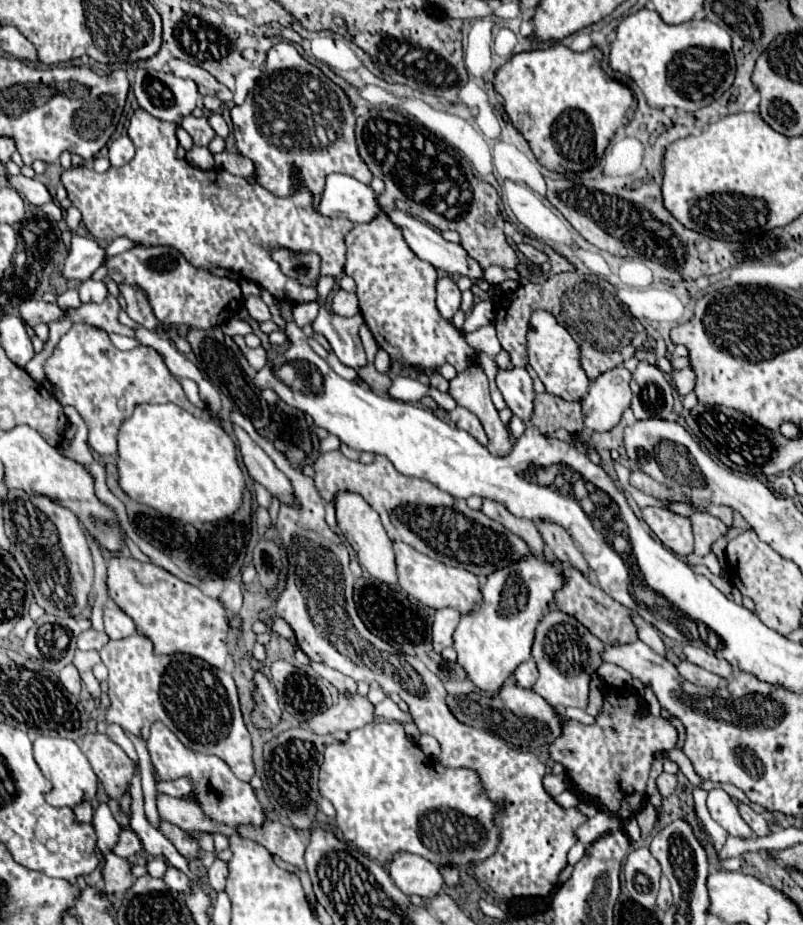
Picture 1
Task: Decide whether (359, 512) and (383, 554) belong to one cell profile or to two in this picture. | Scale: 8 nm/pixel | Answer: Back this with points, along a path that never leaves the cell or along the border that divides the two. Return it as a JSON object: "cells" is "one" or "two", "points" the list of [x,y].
{"cells":"one","points":[[370,533]]}

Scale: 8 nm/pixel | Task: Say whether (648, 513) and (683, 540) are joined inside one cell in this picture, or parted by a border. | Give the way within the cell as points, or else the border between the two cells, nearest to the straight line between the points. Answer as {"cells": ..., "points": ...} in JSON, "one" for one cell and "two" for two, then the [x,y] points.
{"cells":"one","points":[[663,525]]}

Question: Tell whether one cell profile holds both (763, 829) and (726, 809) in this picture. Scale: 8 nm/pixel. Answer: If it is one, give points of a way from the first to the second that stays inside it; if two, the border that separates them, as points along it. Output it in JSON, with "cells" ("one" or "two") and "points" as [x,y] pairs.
{"cells":"two","points":[[737,802],[737,806],[740,815],[742,816],[742,819],[744,819],[744,821],[750,826],[750,829],[752,829],[754,835]]}

